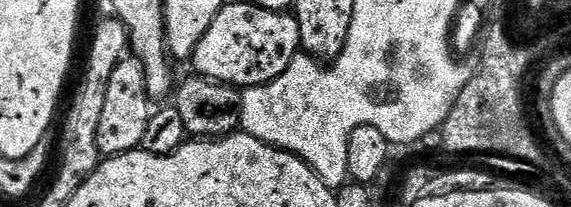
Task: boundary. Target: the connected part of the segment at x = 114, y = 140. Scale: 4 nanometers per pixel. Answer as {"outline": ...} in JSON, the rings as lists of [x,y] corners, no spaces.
{"outline":[[[126,55],[114,71],[110,71],[110,83],[106,83],[106,103],[102,106],[102,116],[98,122],[98,151],[101,158],[117,157],[141,148],[153,112],[154,102],[146,91],[146,71],[142,71],[136,57]]]}

